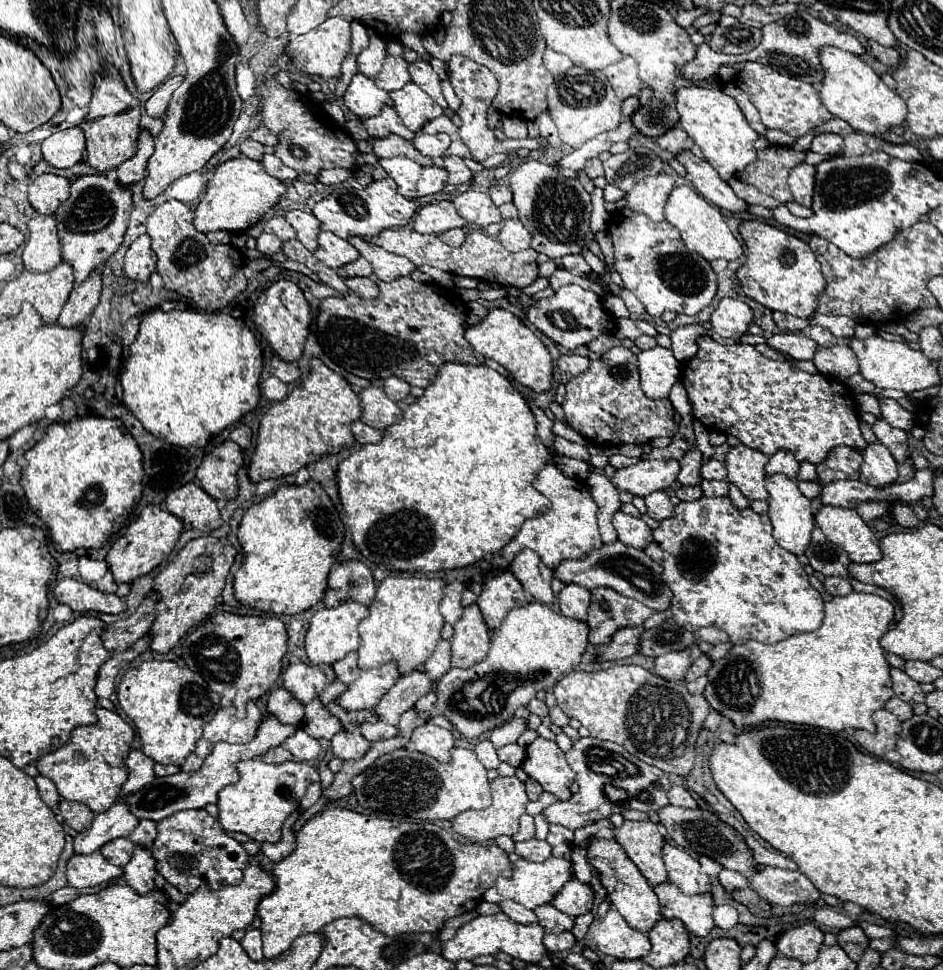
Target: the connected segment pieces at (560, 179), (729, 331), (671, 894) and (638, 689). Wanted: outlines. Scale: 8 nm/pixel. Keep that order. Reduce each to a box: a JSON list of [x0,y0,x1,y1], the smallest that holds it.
[[509,159,591,259],[709,299,753,339],[653,881,713,937],[553,665,709,777]]

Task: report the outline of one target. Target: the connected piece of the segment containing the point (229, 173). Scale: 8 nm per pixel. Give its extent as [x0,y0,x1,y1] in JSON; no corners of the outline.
[193,157,285,231]

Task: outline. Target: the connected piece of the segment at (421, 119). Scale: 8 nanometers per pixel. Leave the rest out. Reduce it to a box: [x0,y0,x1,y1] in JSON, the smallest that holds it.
[389,83,443,131]

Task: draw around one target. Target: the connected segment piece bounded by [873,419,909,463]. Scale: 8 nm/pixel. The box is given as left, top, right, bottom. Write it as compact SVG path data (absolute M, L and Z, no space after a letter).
M879 419L873 425L873 433L891 451L891 455L895 457L897 463L903 463L907 459L907 455L909 455L909 451L907 451L909 443L907 443L907 433L903 429L895 429L885 419Z

